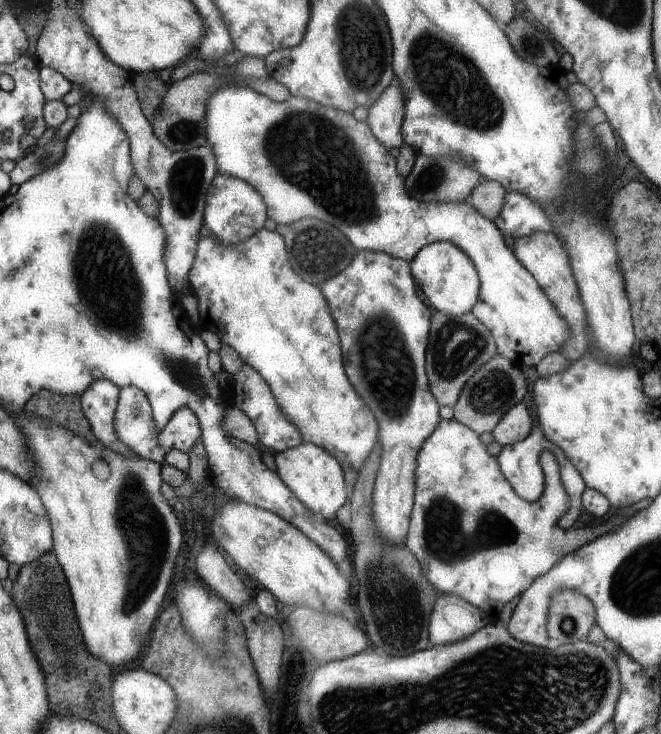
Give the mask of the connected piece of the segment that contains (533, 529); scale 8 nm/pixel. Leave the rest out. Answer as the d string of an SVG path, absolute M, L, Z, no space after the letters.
M452 418L440 420L440 426L424 440L420 454L416 456L416 488L411 512L410 528L405 545L418 559L422 572L432 582L430 590L436 594L450 594L466 600L474 608L486 614L500 616L504 606L535 582L544 572L555 567L560 558L570 556L590 540L596 540L616 528L620 528L628 516L618 514L604 522L597 530L560 528L559 518L570 508L571 501L560 480L560 470L554 454L544 451L538 461L546 478L546 488L536 502L522 500L512 488L507 477L500 472L496 457L467 425Z

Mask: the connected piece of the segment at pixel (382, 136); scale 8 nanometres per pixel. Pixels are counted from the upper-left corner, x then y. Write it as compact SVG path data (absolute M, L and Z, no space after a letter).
M394 80L383 96L369 108L367 123L386 148L401 147L403 140L404 96Z

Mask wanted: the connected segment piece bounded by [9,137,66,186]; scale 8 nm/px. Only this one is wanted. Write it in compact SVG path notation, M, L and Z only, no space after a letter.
M52 137L44 146L35 148L34 151L16 160L15 167L9 174L12 184L20 186L32 176L42 174L48 168L54 168L62 160L64 152L66 152L66 141Z

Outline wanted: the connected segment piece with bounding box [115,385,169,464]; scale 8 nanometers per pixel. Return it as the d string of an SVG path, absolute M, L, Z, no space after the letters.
M132 385L122 388L115 412L115 430L120 442L134 454L158 464L164 463L169 450L160 446L154 409L143 389Z

